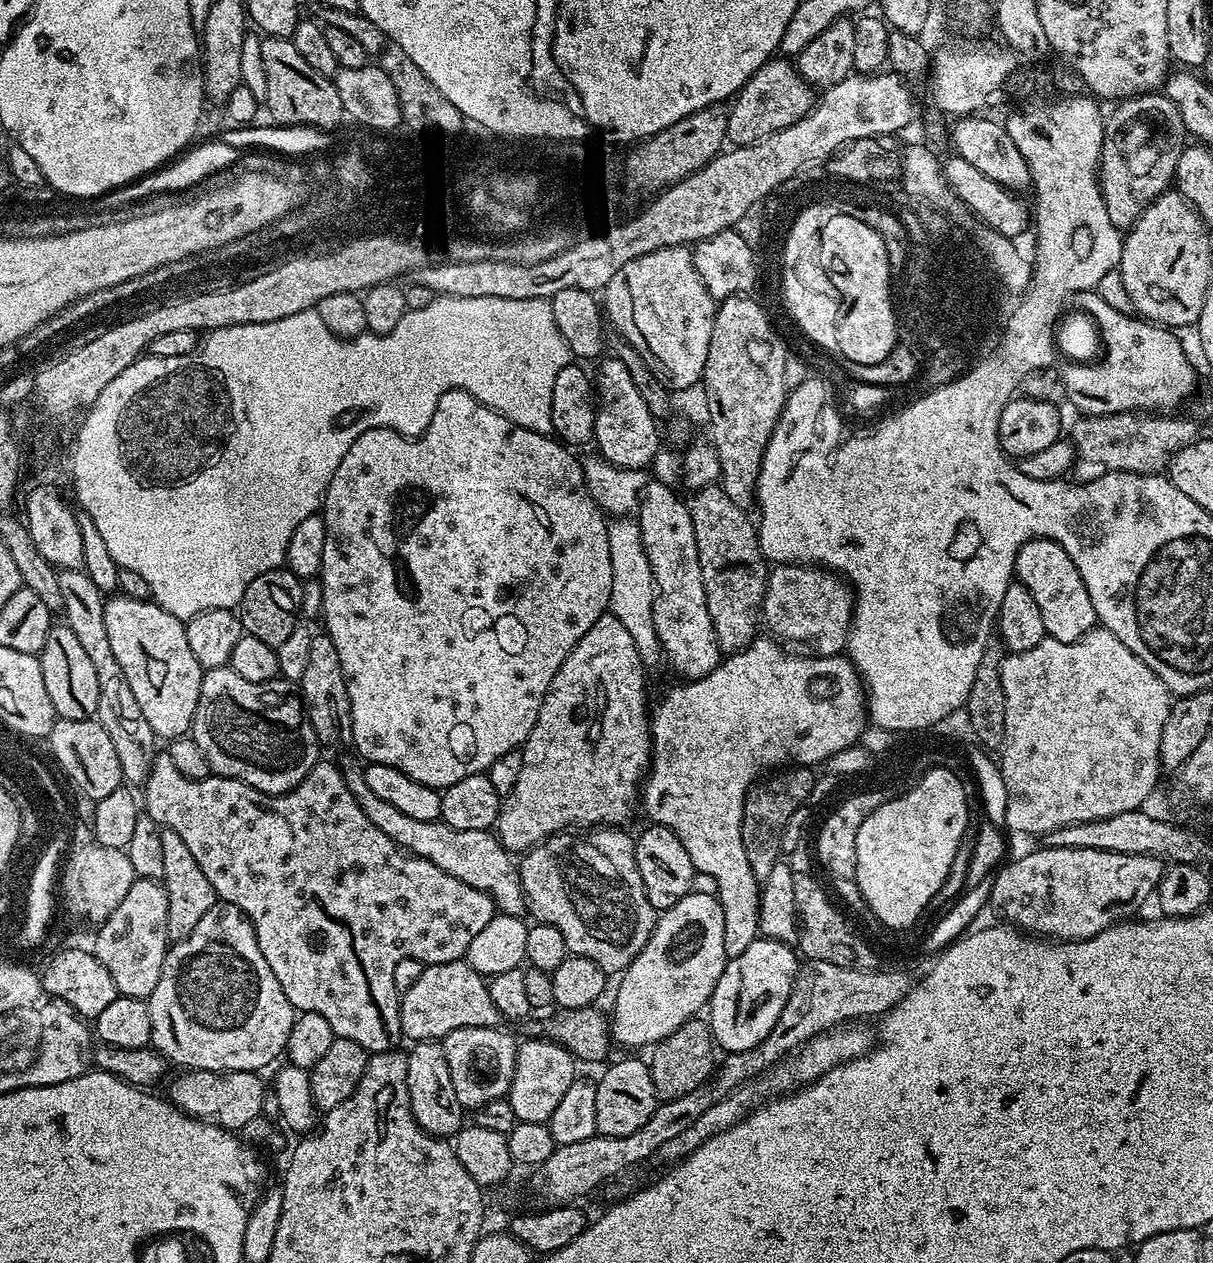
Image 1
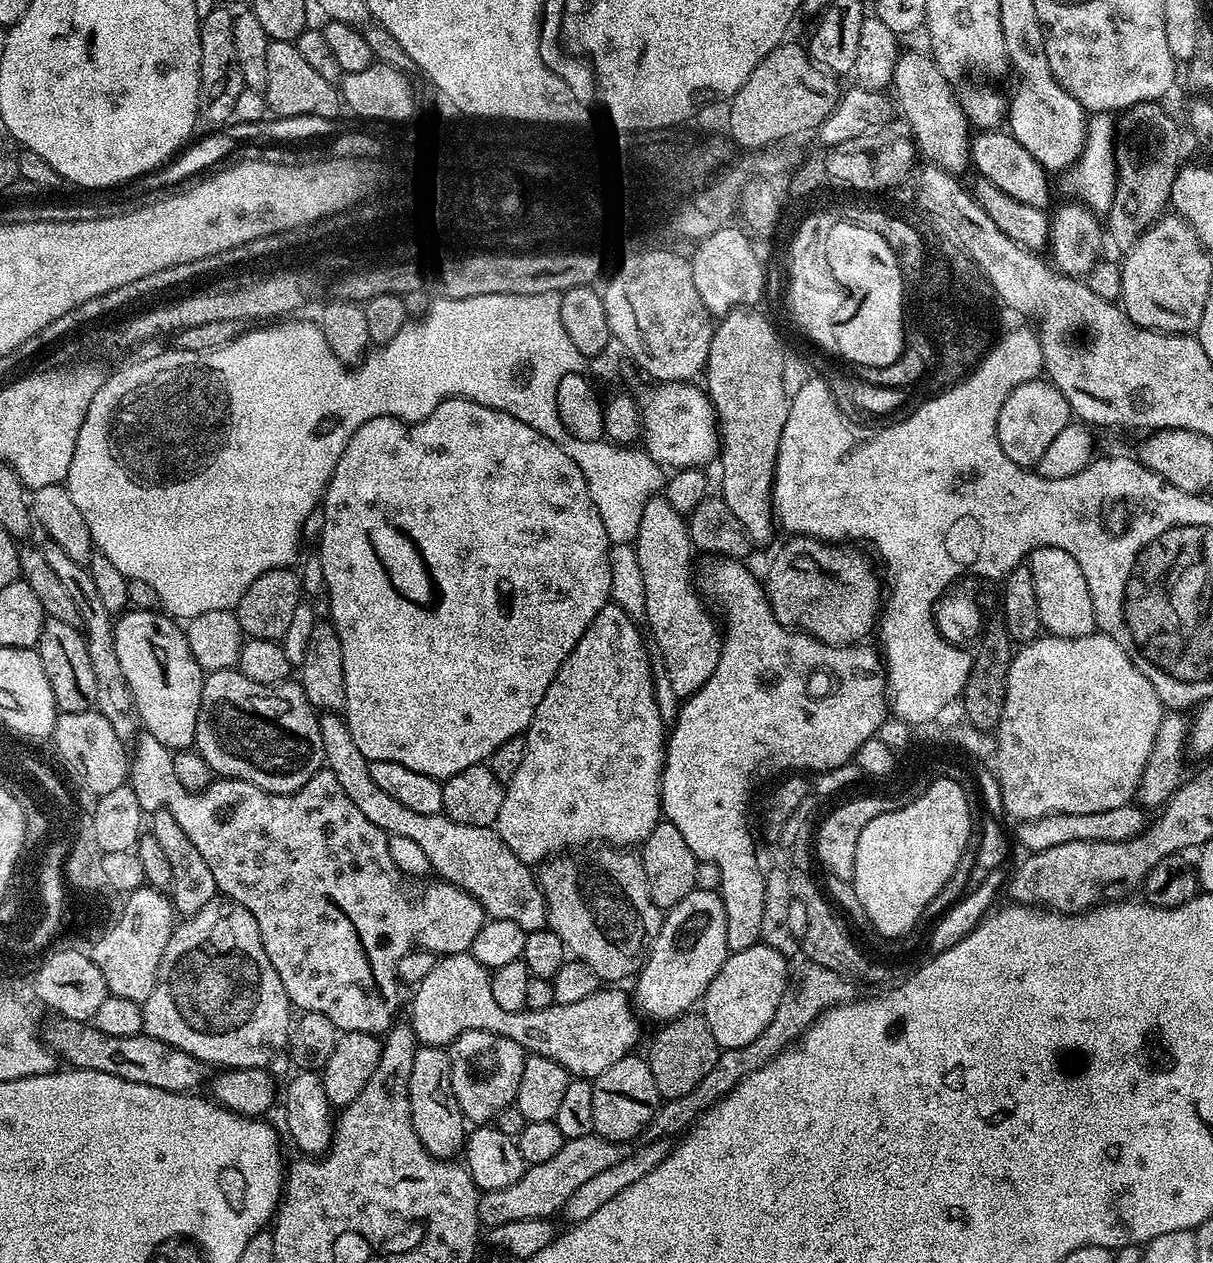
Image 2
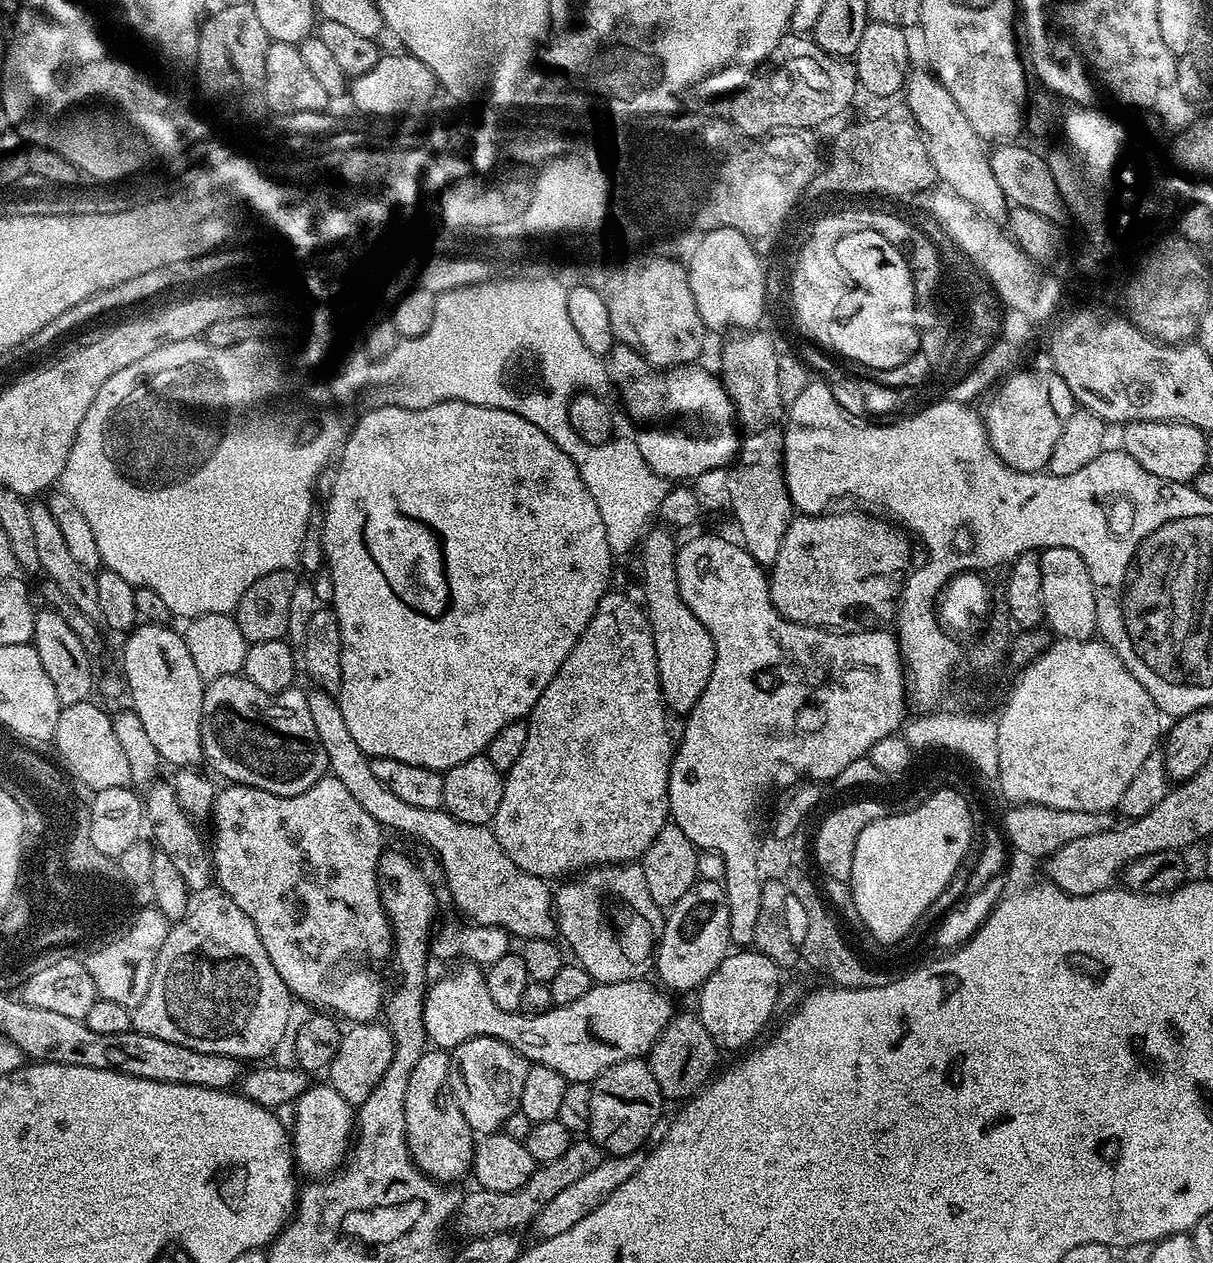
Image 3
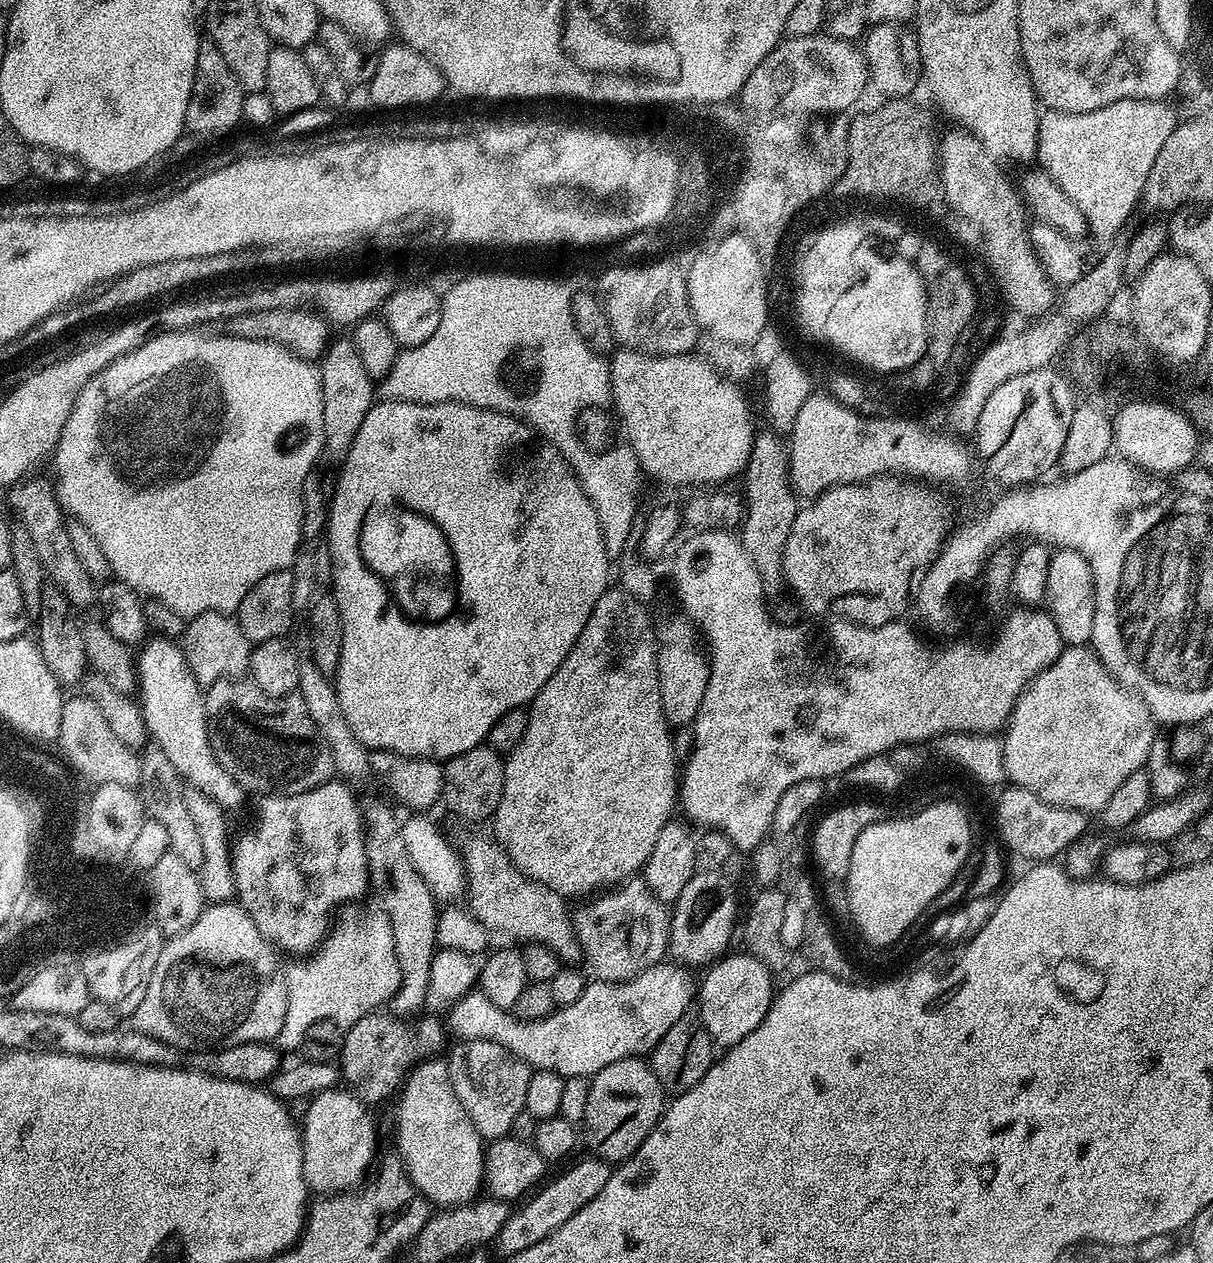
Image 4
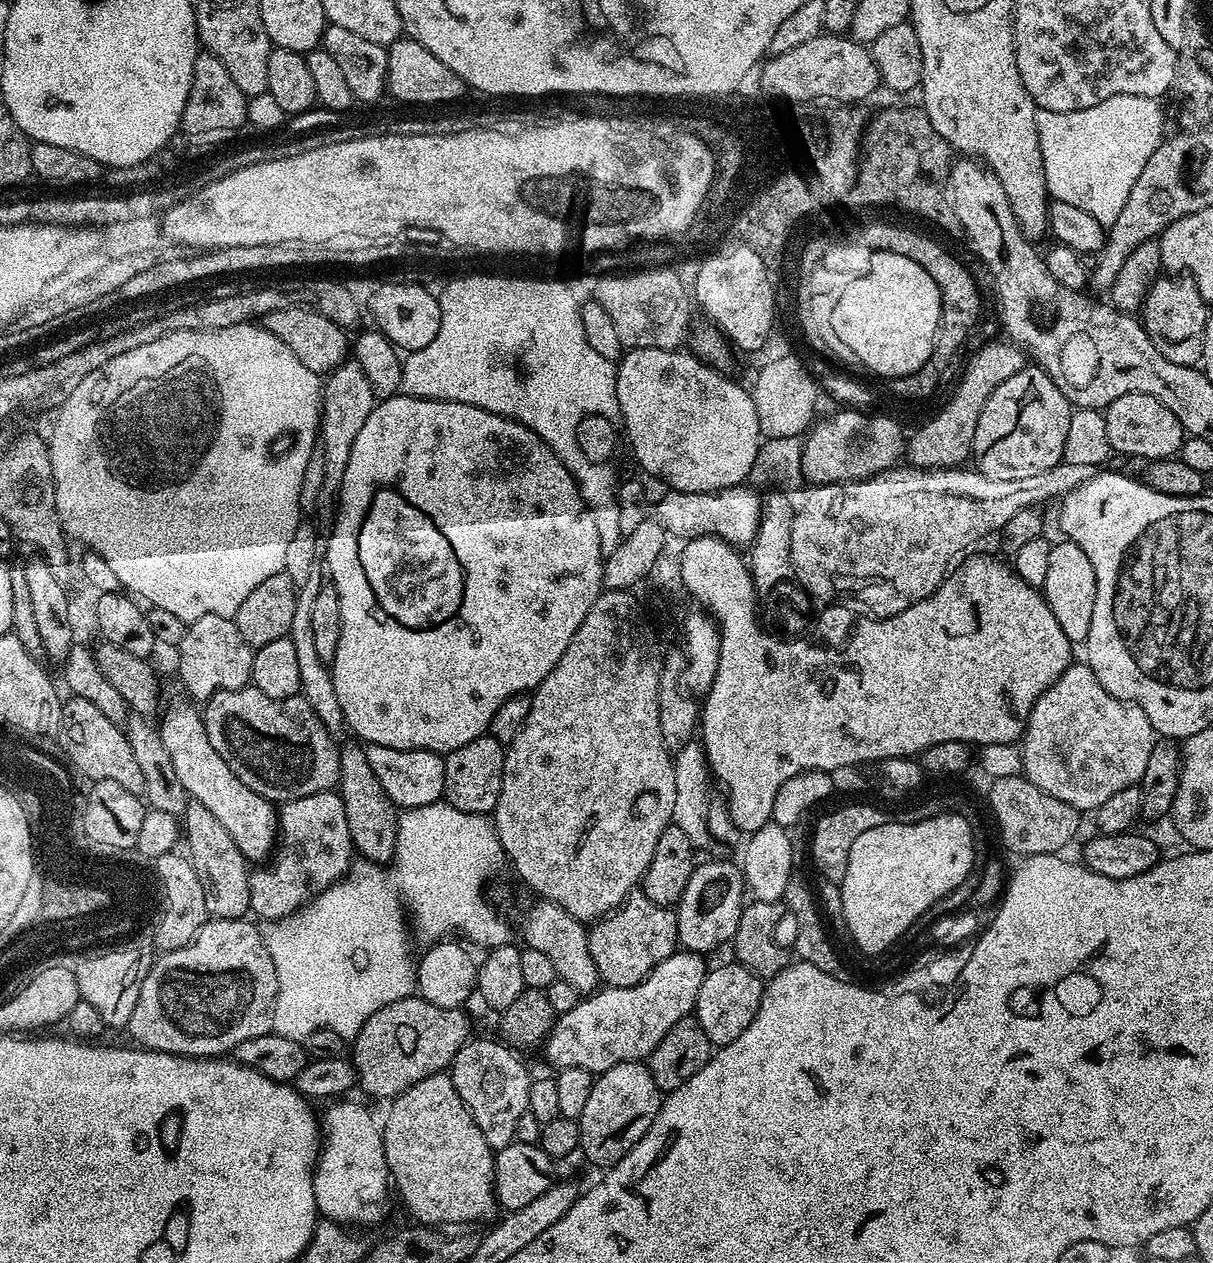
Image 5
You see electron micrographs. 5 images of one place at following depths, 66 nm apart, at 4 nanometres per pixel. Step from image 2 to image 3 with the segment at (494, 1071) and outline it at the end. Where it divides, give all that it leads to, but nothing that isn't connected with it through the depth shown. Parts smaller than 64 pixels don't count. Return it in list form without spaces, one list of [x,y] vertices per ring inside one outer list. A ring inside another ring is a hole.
[[[489,1036],[470,1038],[451,1049],[450,1055],[450,1086],[470,1130],[477,1137],[501,1131],[506,1118],[521,1111],[522,1088],[530,1067],[528,1061],[518,1054],[518,1050],[506,1046],[506,1042],[498,1042],[498,1038]]]

